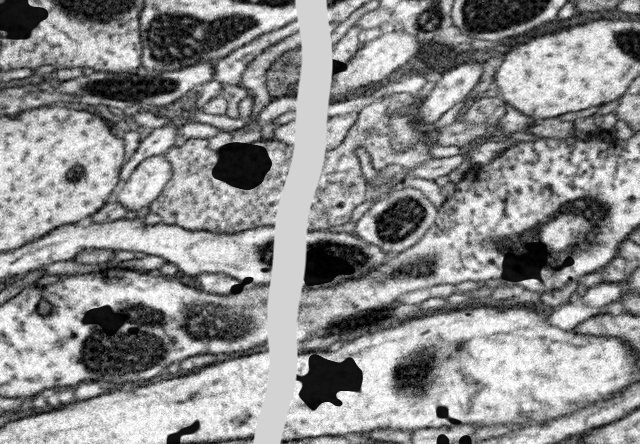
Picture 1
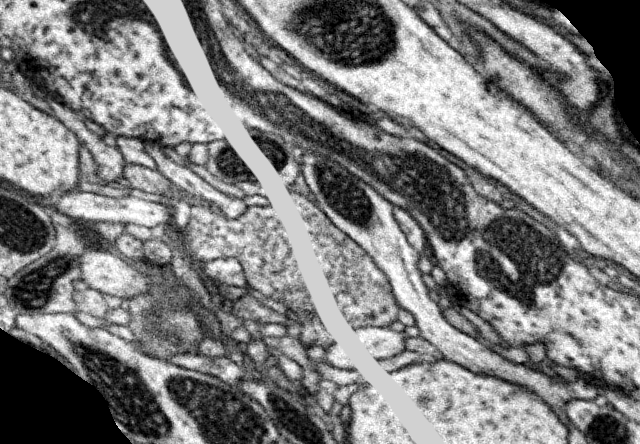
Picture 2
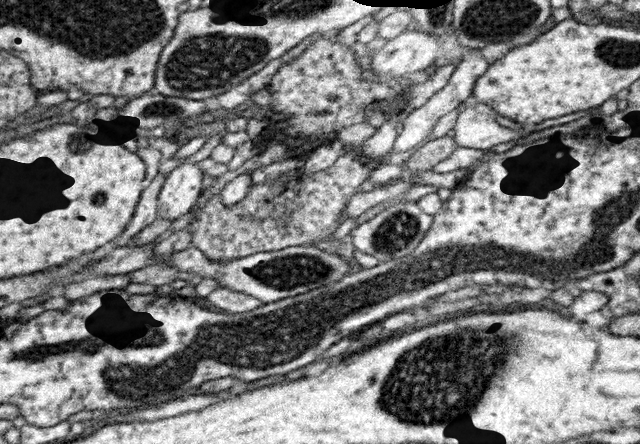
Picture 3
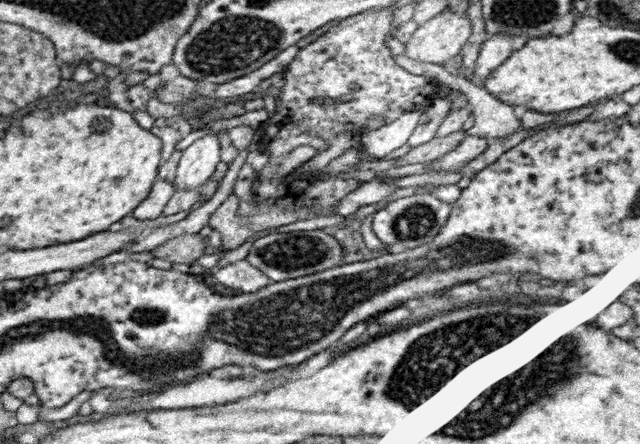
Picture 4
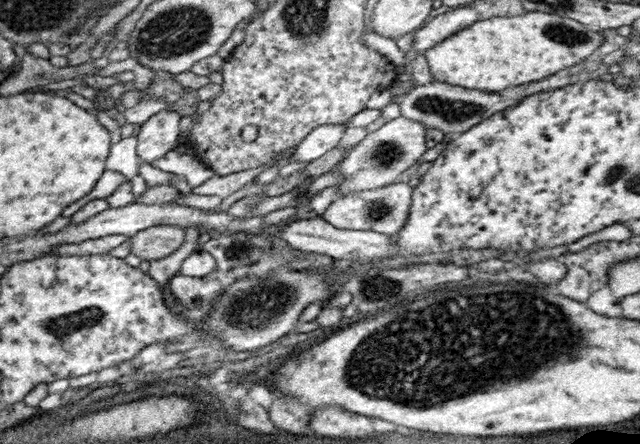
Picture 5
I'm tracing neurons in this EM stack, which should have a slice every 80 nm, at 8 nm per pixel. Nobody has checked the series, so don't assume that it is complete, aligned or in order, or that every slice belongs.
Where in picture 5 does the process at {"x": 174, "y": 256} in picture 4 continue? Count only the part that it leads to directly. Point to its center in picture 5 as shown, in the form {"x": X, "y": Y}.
{"x": 154, "y": 243}

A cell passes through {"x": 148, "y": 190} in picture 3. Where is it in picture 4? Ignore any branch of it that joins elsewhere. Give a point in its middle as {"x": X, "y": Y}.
{"x": 150, "y": 208}

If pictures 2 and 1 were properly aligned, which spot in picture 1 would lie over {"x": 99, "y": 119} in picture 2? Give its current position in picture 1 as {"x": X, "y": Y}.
{"x": 520, "y": 146}

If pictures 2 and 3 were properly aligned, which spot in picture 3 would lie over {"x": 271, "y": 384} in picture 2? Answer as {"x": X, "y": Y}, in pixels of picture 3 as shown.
{"x": 204, "y": 118}

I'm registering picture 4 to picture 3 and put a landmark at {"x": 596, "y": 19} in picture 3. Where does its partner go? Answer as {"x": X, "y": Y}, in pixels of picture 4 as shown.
{"x": 617, "y": 15}

